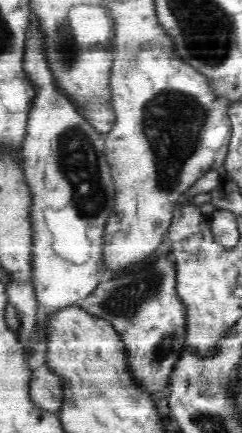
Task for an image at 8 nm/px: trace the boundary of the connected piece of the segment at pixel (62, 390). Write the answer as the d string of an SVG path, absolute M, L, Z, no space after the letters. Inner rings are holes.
M45 362L33 370L31 380L31 400L37 405L60 413L65 404L66 387L58 372L51 369L51 365Z

